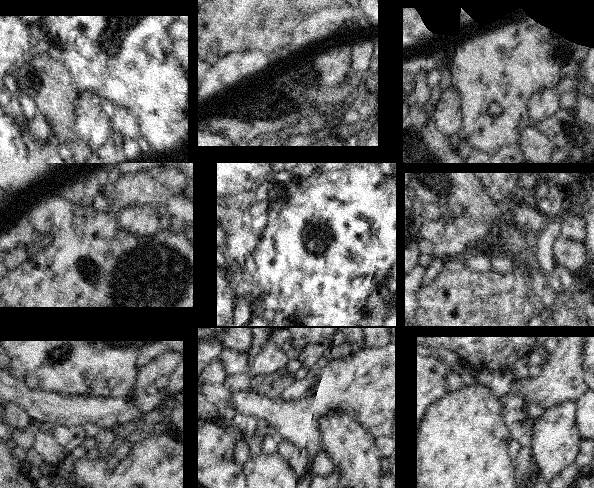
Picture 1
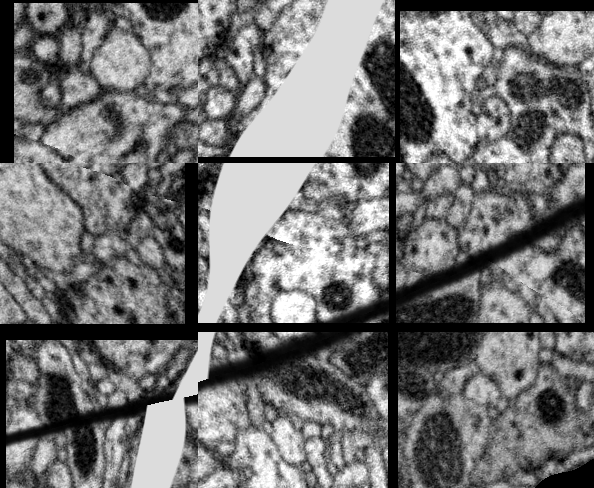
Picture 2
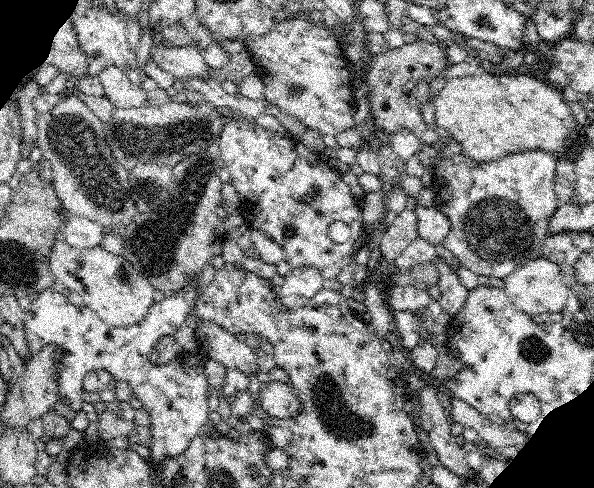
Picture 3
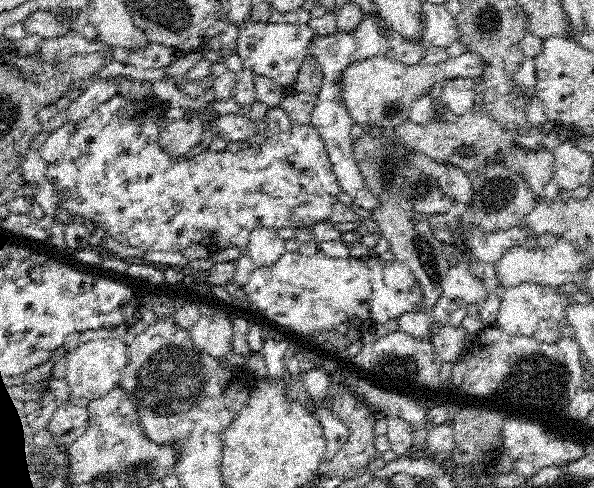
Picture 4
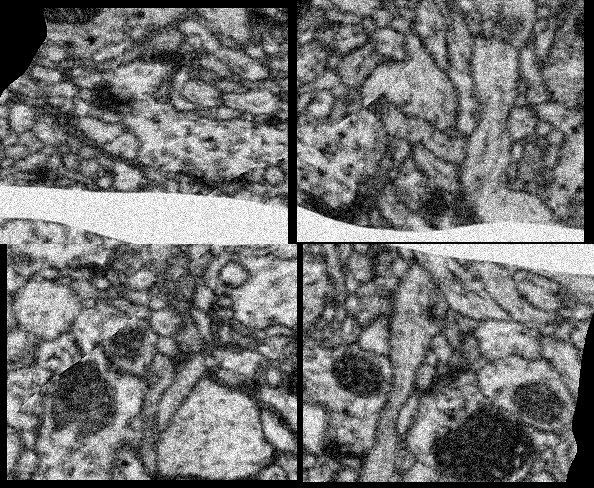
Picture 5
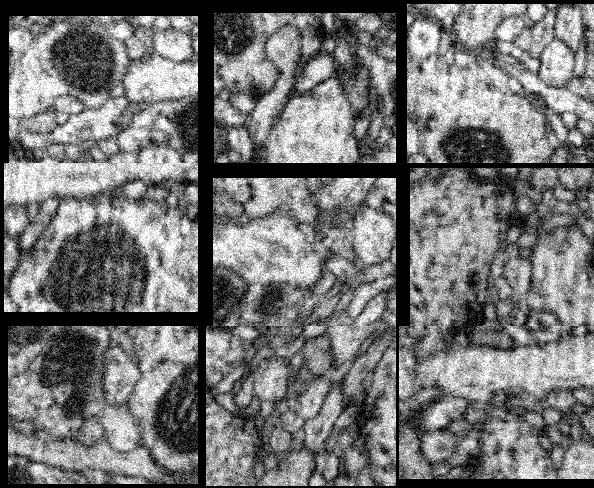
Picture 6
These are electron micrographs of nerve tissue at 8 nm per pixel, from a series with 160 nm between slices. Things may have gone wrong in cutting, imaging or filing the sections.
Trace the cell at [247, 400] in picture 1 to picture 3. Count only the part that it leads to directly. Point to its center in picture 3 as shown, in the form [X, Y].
[500, 212]

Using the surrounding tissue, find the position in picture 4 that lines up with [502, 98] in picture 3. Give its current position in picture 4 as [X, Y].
[261, 482]

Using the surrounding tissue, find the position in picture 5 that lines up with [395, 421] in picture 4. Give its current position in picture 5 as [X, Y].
[317, 467]

